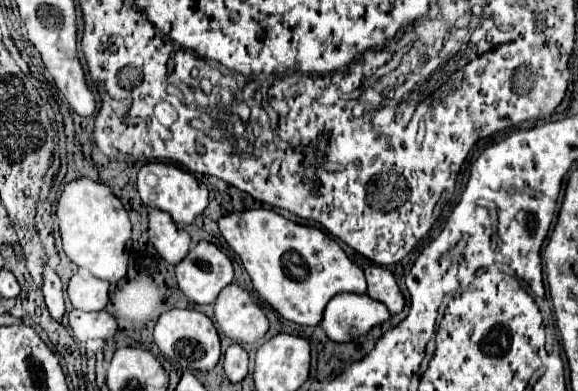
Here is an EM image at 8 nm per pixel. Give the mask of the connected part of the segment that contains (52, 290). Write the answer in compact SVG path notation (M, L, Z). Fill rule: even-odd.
M46 263L44 271L42 271L42 293L44 293L44 299L46 299L46 305L52 313L52 317L56 321L62 321L66 309L64 309L64 297L62 297L62 283L60 283L60 277L58 273Z

